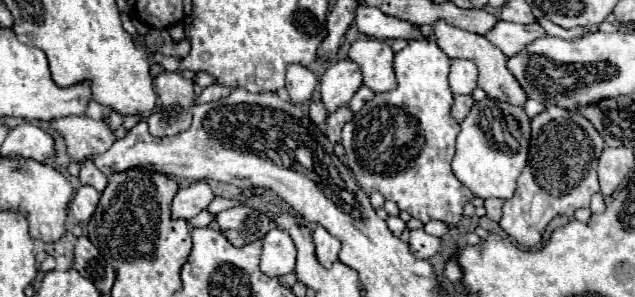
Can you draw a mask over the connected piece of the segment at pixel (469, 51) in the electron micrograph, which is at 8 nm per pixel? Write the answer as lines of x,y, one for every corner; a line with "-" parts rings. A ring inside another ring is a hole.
442,20
434,26
434,36
436,36
438,46
448,54
448,58
466,58
466,60
472,60
478,66
478,88
482,88
488,98
500,100
500,102
508,102
508,104
524,108
528,98
522,92
520,84
514,80
514,76
510,76
510,72
506,68
506,56
502,54
500,48
490,44
480,34
472,34
472,32
454,28
454,26
450,26
450,24
442,22

